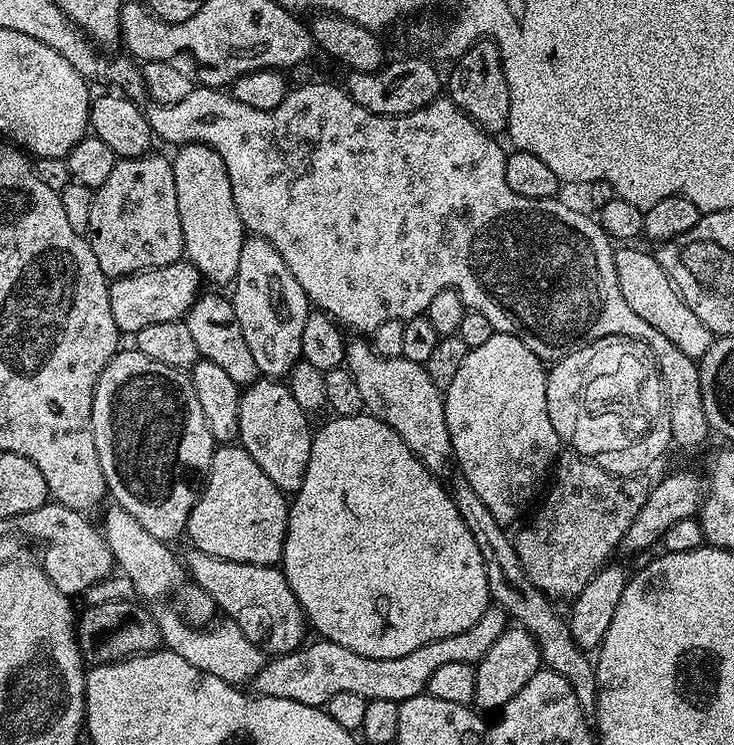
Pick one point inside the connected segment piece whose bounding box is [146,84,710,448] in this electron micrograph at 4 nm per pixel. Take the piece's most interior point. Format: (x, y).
(374, 214)

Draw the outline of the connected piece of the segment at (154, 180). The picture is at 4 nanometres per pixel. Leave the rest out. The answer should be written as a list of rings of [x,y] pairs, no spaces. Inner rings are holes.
[[[166,155],[129,156],[117,159],[110,178],[92,193],[86,233],[94,258],[109,278],[133,276],[151,268],[170,266],[184,256],[178,190],[174,190],[172,161]]]

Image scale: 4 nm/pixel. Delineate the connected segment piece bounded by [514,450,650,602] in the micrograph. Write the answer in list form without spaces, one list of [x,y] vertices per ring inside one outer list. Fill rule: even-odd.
[[[575,450],[561,451],[556,457],[554,479],[551,484],[547,489],[548,497],[547,492],[543,497],[544,505],[537,510],[536,517],[520,533],[515,533],[514,543],[530,582],[534,582],[534,586],[538,586],[538,590],[542,590],[545,596],[568,602],[596,577],[597,572],[609,559],[607,556],[619,549],[622,538],[630,530],[630,522],[638,518],[638,510],[642,510],[646,502],[650,484],[640,476],[616,476],[607,472],[592,459],[581,456]]]

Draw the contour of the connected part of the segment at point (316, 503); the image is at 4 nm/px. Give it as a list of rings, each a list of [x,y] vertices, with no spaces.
[[[367,414],[336,416],[329,424],[315,429],[310,446],[310,466],[306,466],[306,478],[294,493],[288,510],[282,571],[302,606],[307,623],[316,627],[317,637],[346,646],[346,650],[354,650],[354,654],[362,654],[366,658],[402,658],[402,654],[411,654],[418,650],[418,646],[426,646],[426,642],[438,642],[438,638],[462,634],[462,630],[470,630],[470,626],[482,618],[490,606],[486,566],[474,537],[470,530],[466,530],[466,522],[462,522],[462,514],[458,514],[451,491],[445,485],[444,489],[436,480],[439,479],[412,453],[410,446],[406,446],[406,442],[402,442],[402,438],[398,438],[398,434],[378,418]]]

